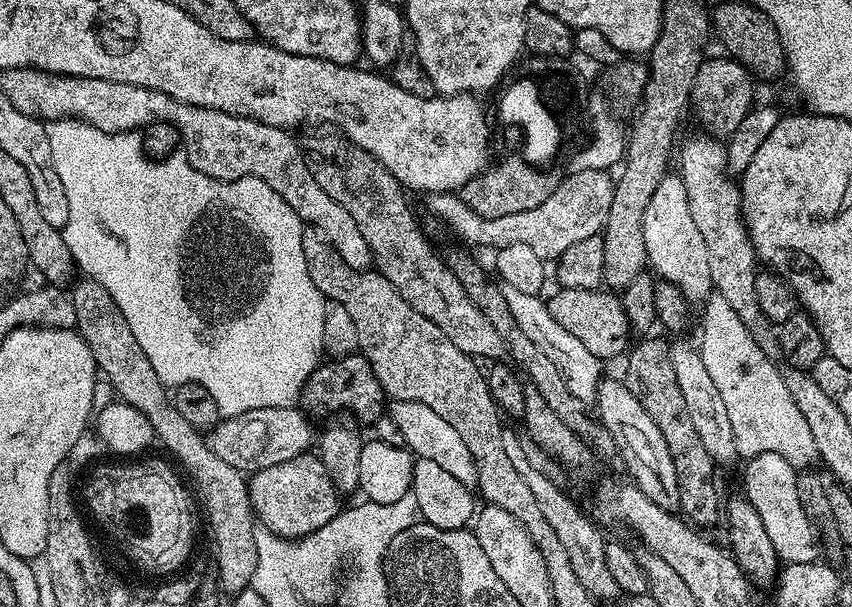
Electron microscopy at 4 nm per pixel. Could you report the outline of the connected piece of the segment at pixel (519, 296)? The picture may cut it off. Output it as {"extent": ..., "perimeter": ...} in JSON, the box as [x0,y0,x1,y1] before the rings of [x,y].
{"extent":[501,286,602,402],"perimeter":[[[502,286],[501,289],[516,324],[530,338],[530,342],[539,344],[542,350],[546,350],[546,354],[550,354],[550,362],[558,366],[570,394],[585,402],[595,401],[596,391],[602,379],[600,373],[602,361],[594,354],[590,354],[590,350],[586,350],[586,346],[582,346],[582,342],[578,342],[574,334],[568,333],[563,326],[558,326],[543,297],[519,293],[514,286]]]}

